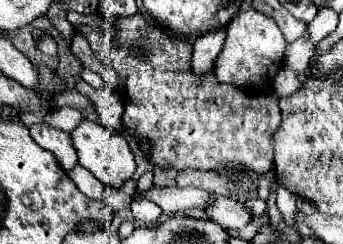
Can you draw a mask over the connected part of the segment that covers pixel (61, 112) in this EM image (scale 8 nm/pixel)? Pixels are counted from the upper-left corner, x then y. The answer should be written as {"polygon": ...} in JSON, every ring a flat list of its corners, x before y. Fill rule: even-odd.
{"polygon":[[53,109,45,115,45,123,49,123,51,127,63,129,67,133,73,131,73,127,77,127,77,123,83,119,83,115,77,109]]}

